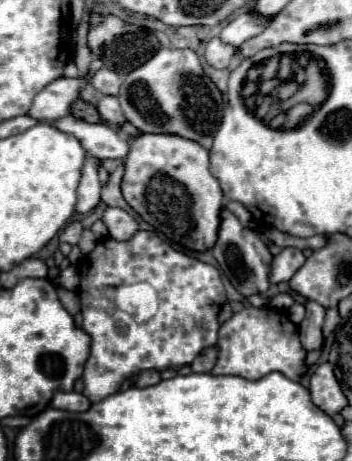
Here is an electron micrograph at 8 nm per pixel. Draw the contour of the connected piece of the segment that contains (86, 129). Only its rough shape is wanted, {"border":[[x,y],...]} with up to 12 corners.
{"border":[[74,115],[52,127],[74,135],[88,155],[124,159],[128,141],[106,123]]}

